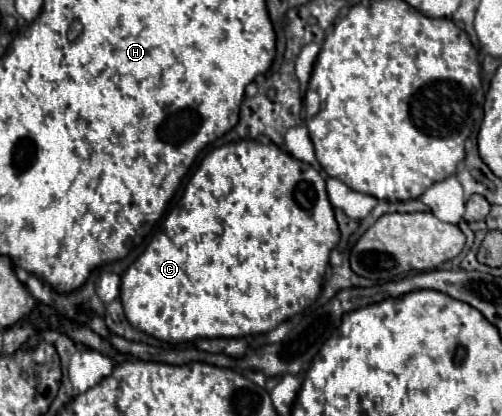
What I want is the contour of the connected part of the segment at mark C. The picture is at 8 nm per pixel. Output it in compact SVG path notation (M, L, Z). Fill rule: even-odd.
M253 139L226 143L215 147L211 153L205 155L199 169L187 183L181 199L165 217L163 233L155 235L147 245L147 249L125 271L121 279L121 303L125 309L125 317L135 329L165 343L183 343L183 341L195 341L195 339L231 339L267 333L275 329L279 323L307 309L317 299L323 285L325 269L329 265L329 253L331 249L337 247L337 243L339 243L339 227L335 221L333 207L327 199L325 179L319 175L317 169L313 169L309 163L293 159L287 151L283 151L275 143L261 143Z

